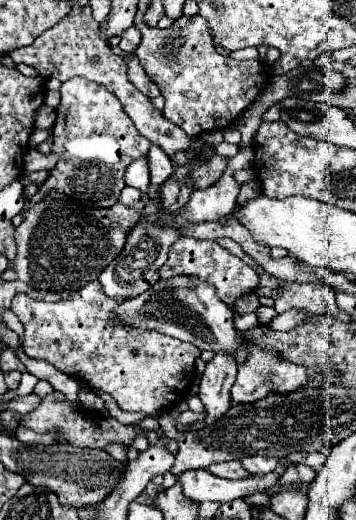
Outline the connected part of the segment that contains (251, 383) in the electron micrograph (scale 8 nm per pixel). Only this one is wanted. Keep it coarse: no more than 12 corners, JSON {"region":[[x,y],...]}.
{"region":[[249,344],[231,396],[257,402],[275,392],[299,390],[303,366],[281,362]]}

